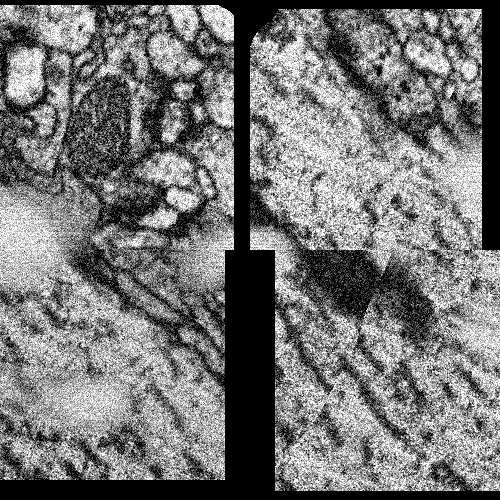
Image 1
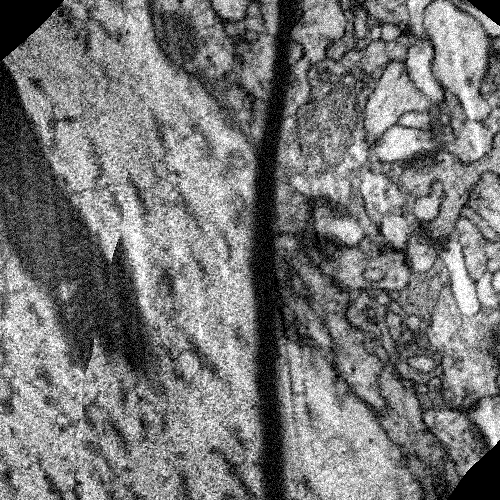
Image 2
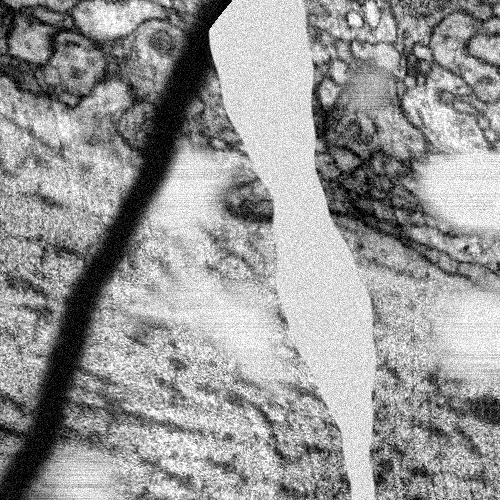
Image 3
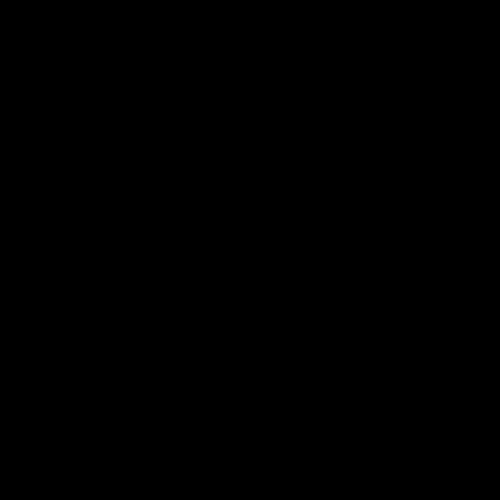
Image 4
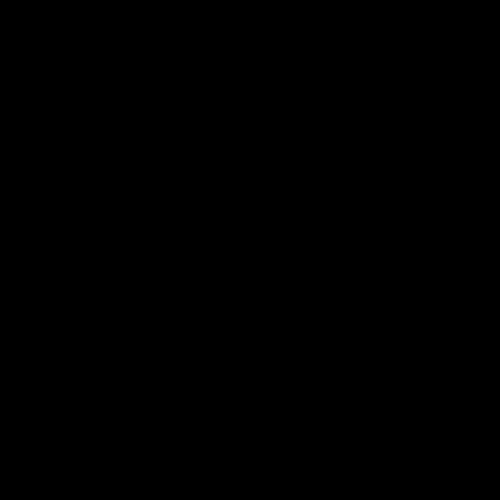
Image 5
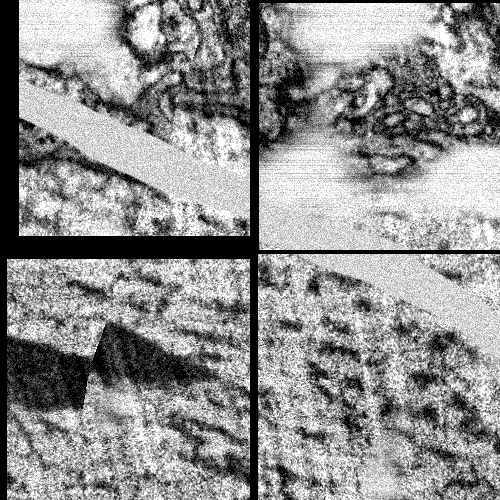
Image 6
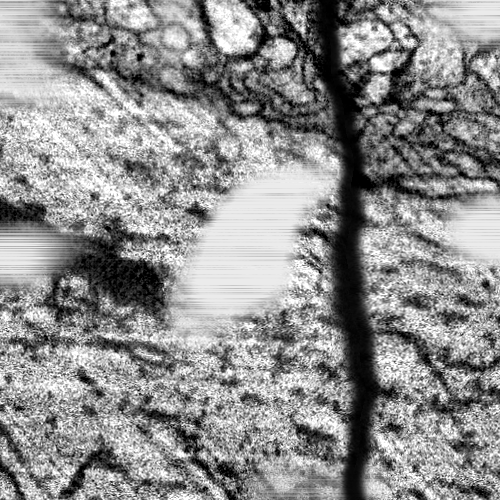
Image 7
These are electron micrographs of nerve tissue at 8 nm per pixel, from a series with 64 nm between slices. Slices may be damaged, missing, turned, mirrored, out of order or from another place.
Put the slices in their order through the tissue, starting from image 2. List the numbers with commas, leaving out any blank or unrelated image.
2, 6, 1, 7, 3

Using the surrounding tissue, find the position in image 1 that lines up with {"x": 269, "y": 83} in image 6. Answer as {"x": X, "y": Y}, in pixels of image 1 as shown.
{"x": 103, "y": 194}

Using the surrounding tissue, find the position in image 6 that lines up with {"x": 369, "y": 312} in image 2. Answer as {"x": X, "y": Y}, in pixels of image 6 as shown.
{"x": 393, "y": 118}

